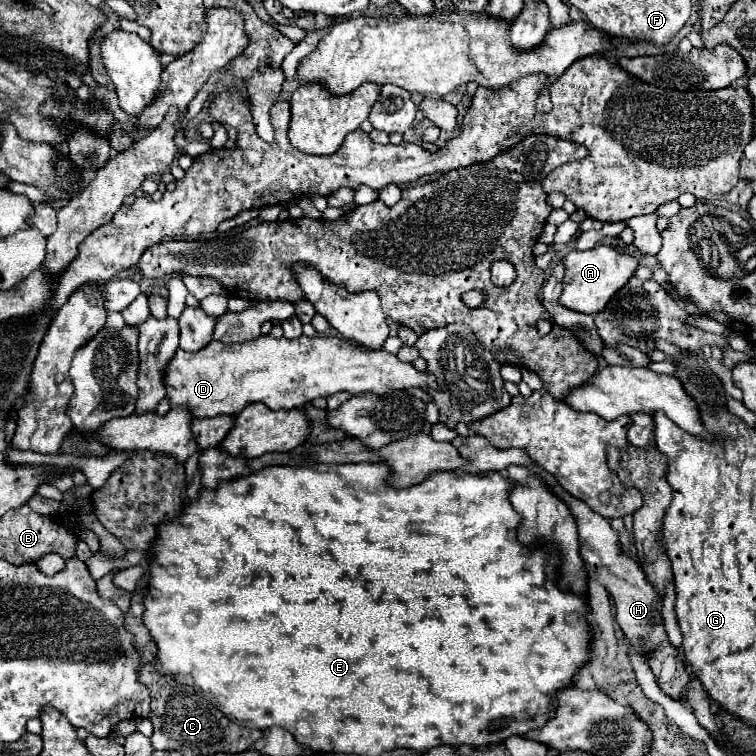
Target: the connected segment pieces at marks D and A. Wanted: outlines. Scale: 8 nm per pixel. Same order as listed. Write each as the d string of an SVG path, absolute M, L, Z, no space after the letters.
M261 336L257 340L245 342L245 344L221 344L213 340L207 344L207 348L199 352L183 352L177 348L175 356L169 360L169 366L165 368L165 398L171 406L185 406L189 412L197 418L213 418L219 414L233 416L241 412L251 402L263 402L271 410L291 410L301 408L303 404L315 400L315 398L327 398L335 392L373 392L373 394L385 394L389 390L405 390L405 388L423 388L431 390L435 388L435 376L427 372L417 372L411 364L399 362L395 354L383 352L383 350L371 350L363 348L361 344L349 342L345 338L335 336L315 336L315 338L273 338L273 336Z
M605 244L595 246L587 252L571 250L563 258L563 262L565 262L565 278L563 278L563 294L559 302L565 308L583 314L599 314L607 306L611 296L615 296L615 292L619 292L619 288L623 288L629 282L629 278L635 274L639 266L639 258L633 256L633 252Z

